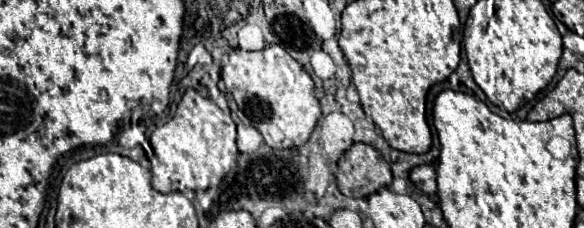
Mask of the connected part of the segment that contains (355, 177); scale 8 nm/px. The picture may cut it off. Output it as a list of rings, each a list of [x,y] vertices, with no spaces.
[[[354,143],[338,159],[336,182],[346,197],[368,197],[392,181],[390,165],[372,145]]]

